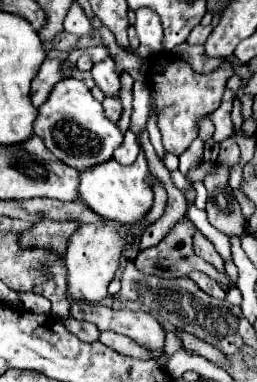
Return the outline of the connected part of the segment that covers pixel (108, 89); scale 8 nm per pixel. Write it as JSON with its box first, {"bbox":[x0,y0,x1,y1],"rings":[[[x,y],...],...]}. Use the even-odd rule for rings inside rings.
{"bbox":[92,57,122,99],"rings":[[[106,57],[106,59],[100,61],[100,63],[94,63],[94,67],[92,67],[92,77],[94,77],[94,83],[102,89],[102,93],[104,93],[106,97],[116,97],[116,99],[120,99],[122,83],[120,83],[120,75],[116,73],[116,65],[114,65],[112,57]]]}

